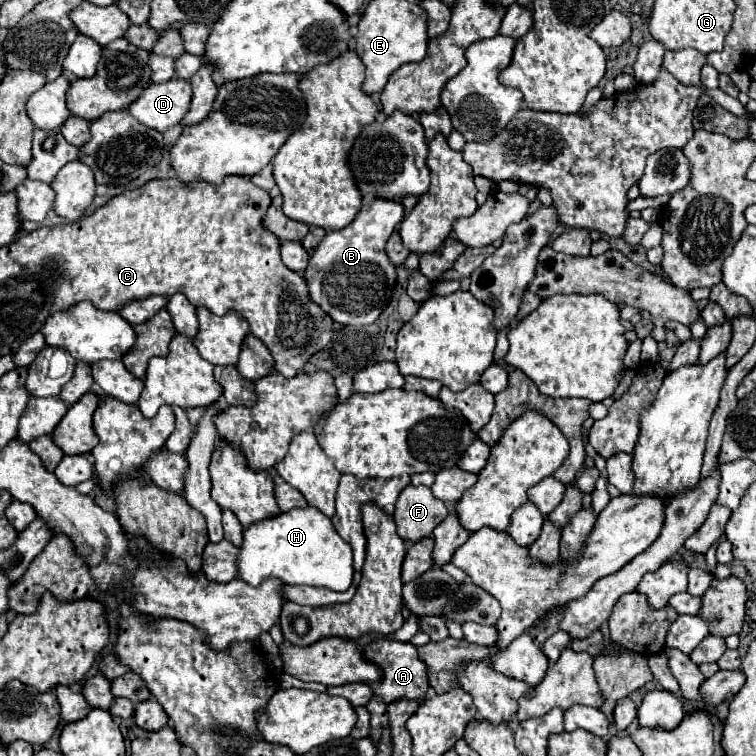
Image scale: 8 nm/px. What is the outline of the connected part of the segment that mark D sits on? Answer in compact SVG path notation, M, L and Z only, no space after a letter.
M179 77L165 83L153 83L143 91L139 101L133 101L127 111L143 125L165 131L177 125L191 105L191 85Z

